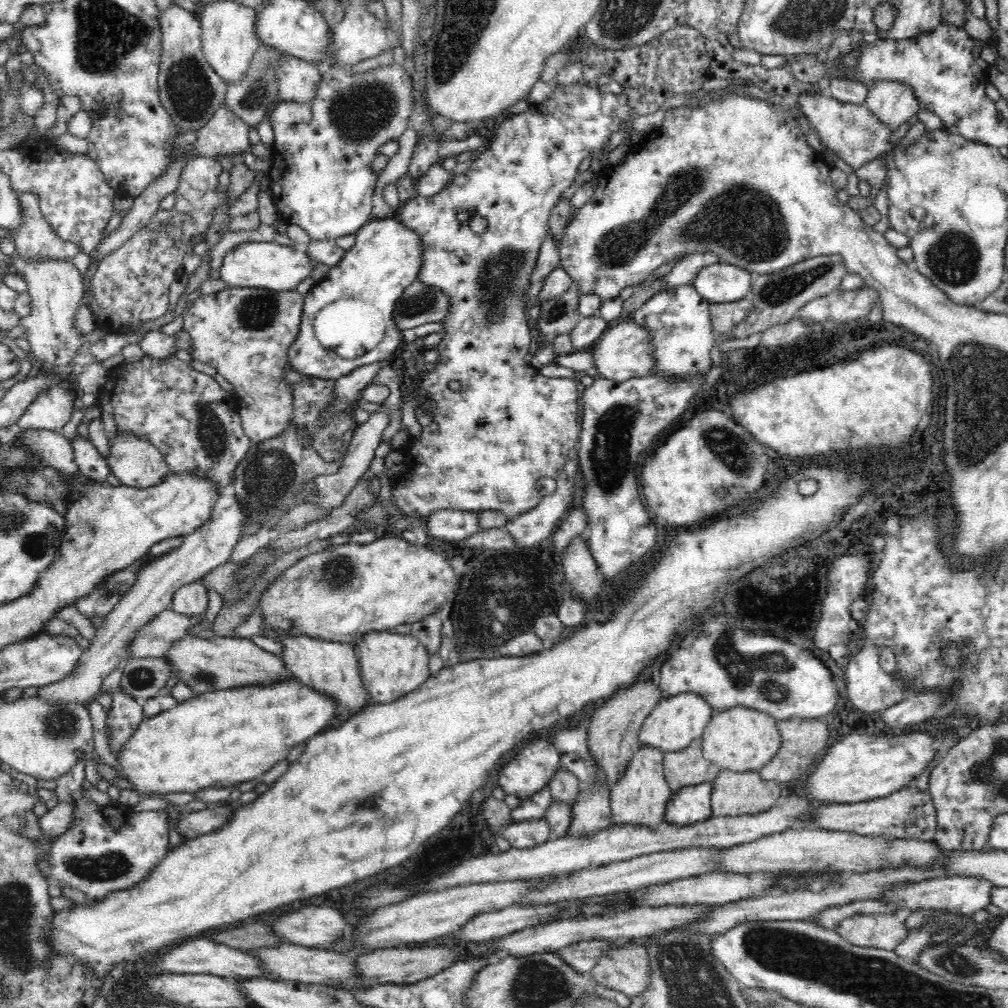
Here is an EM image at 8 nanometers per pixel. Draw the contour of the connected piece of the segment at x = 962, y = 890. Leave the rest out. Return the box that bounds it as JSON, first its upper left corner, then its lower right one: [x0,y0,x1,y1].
[878,876,995,916]

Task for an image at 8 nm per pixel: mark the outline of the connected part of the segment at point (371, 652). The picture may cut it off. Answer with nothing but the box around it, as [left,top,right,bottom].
[354,630,431,704]

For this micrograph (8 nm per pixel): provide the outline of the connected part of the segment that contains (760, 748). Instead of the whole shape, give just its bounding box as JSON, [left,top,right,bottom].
[701,706,782,772]

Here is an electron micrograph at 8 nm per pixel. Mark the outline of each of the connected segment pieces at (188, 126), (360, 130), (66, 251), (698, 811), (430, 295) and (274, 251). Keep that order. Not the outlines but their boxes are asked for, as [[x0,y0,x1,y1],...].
[[158,3,227,132],[267,63,413,240],[14,193,78,259],[666,782,712,826],[394,280,450,331],[220,242,313,292]]

